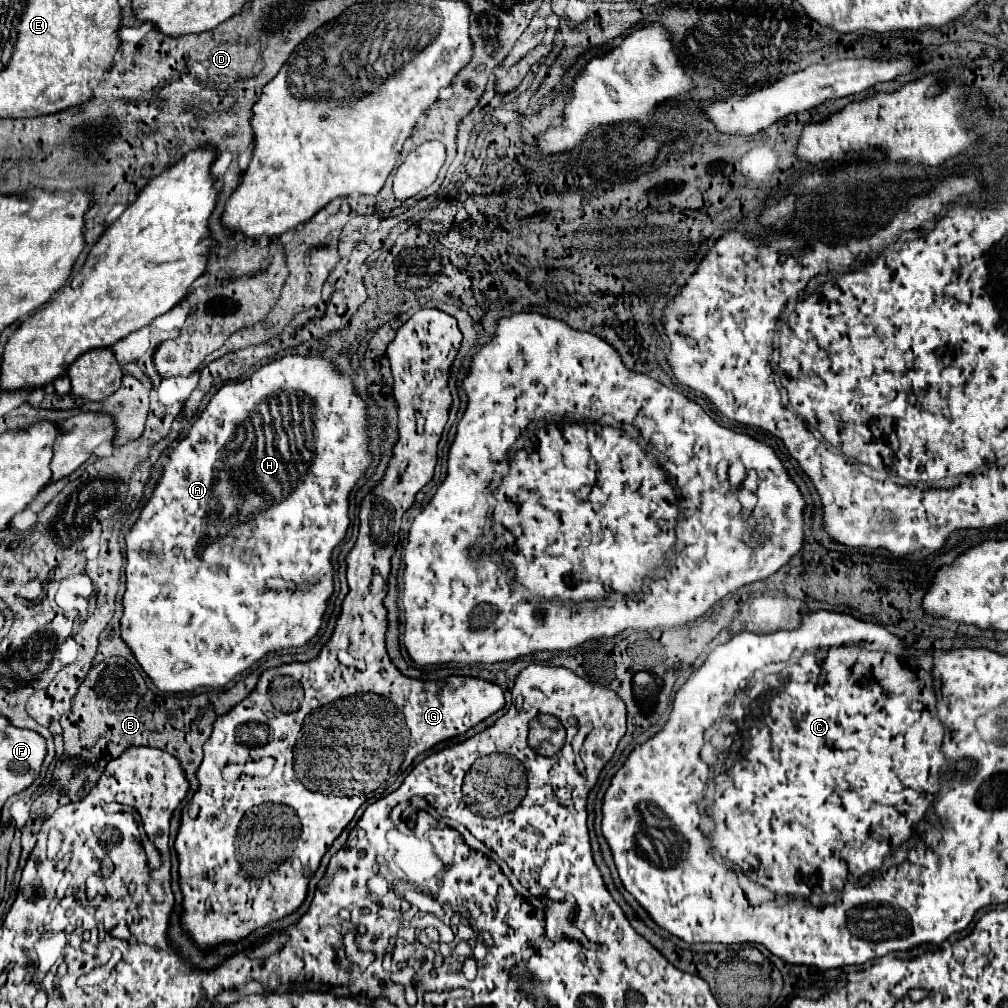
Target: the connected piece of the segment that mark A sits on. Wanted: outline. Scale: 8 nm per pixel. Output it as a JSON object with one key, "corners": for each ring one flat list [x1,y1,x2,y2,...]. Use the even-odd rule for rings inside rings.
{"corners":[[285,356,281,360,275,360,263,368,259,368,249,380,243,382,229,382,225,384,209,402,209,406,201,412,189,434,177,444,177,448,169,454,169,462,165,464,165,472,153,490,151,500,143,506,139,522,131,526,131,530,125,534,125,546,127,546,127,590,123,596,123,608,125,614,121,618,121,636,133,650,137,662,145,670,145,674,153,680,153,684,163,692,185,692,195,690,199,686,225,686,229,680,233,680,239,672,249,668,253,662,263,658,271,650,281,650,289,646,303,646,307,644,319,630,323,612,327,608,327,600,333,592,333,572,331,572,331,552,333,548,343,540,349,518,347,518,347,498,359,476,369,468,371,458,367,452,367,436,365,436,365,402,357,396,349,376,339,374,327,360,323,358,301,358,301,356],[263,404,271,404,279,416,283,416,283,432,287,432,287,448,307,464,307,472,303,472,303,480,295,484,287,494,251,494,255,500,271,500,271,504,263,504,263,508,231,508,231,516,221,512,219,504,231,504,237,498,239,490,223,488,223,484,215,478,215,464,219,464,219,456,227,452,227,444,251,424,251,412,259,412]]}

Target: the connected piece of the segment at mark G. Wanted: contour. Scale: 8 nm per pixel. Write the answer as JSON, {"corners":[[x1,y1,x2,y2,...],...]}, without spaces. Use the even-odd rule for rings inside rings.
{"corners":[[437,308,419,310,397,330,395,340,387,346,387,358,393,374,391,396,397,404,399,440,393,446,385,476,361,502,359,538,347,554,349,594,341,604,335,630,317,658,309,662,289,662,265,670,259,676,255,690,213,722,213,734,203,745,203,762,197,770,201,786,193,800,183,808,181,828,175,840,175,850,179,856,179,886,183,892,179,922,203,954,209,954,227,942,239,942,251,936,255,930,265,928,269,922,277,922,295,912,305,902,309,878,319,868,321,858,353,820,361,804,375,794,375,790,385,794,385,790,403,776,403,772,421,752,431,750,439,742,465,734,505,706,503,690,487,680,450,676,445,681,445,688,439,690,435,682,403,676,391,664,385,650,387,610,381,602,387,590,385,586,381,590,371,588,375,572,385,578,389,574,403,512,413,504,415,494,433,478,437,442,443,426,447,424,451,406,451,392,447,388,449,366,461,346,461,338,457,320],[353,696,357,696,357,706,341,706,339,714,329,714,331,702,345,698,349,700],[264,756,275,759,269,778,242,775,235,782,223,780,221,772,228,763,245,763]]}

